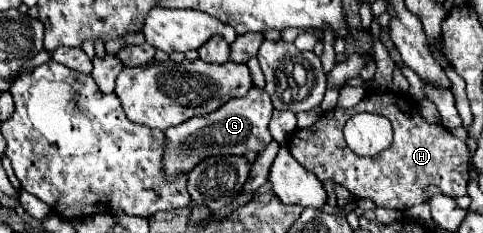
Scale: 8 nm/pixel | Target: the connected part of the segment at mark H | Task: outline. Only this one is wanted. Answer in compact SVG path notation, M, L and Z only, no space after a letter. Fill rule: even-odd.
M371 89L363 101L351 109L335 107L325 111L315 125L307 129L297 129L289 141L289 153L311 173L317 175L321 183L331 181L333 185L343 185L357 199L371 199L377 207L405 211L413 205L427 201L425 187L435 185L449 197L467 195L467 143L453 137L445 127L427 123L419 115L419 103L403 93ZM355 113L375 113L395 119L395 141L373 157L359 157L351 153L343 139L343 125Z

